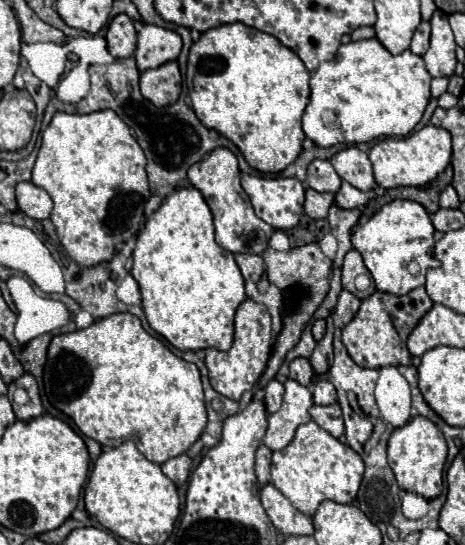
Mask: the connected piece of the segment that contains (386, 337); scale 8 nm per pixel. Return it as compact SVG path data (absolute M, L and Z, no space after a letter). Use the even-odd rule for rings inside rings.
M374 292L372 296L362 300L358 314L342 328L342 342L348 350L348 354L352 356L352 360L362 368L380 368L382 364L384 366L412 364L412 356L410 356L408 348L400 342L400 336L392 326L388 306L390 306L390 294Z

